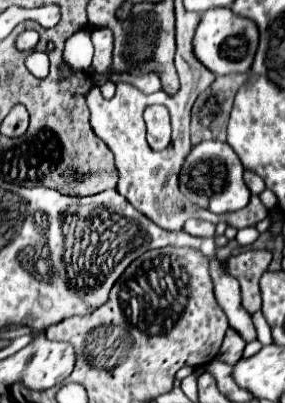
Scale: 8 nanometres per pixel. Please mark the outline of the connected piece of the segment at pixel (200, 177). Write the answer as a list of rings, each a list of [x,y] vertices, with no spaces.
[[[203,141],[197,143],[185,163],[183,163],[183,171],[179,173],[179,189],[181,193],[195,205],[209,209],[213,213],[233,213],[243,209],[249,203],[251,191],[243,181],[243,165],[239,161],[239,157],[235,155],[235,151],[221,141]]]

